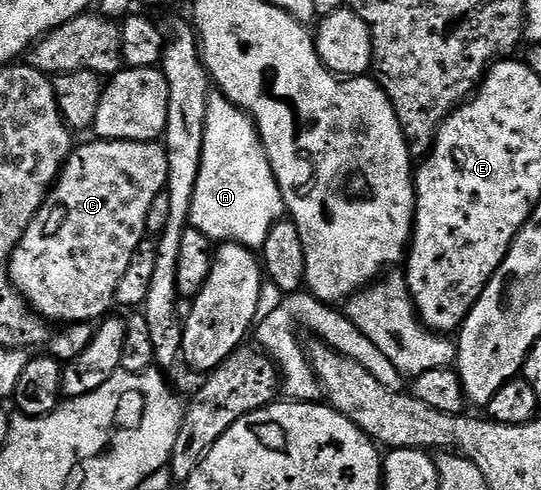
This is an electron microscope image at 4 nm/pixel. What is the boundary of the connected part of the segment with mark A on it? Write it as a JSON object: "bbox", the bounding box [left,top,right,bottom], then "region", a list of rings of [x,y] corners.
{"bbox":[189,95,286,251],"region":[[[221,95],[211,96],[206,116],[204,151],[200,163],[200,179],[196,179],[196,195],[192,195],[192,211],[189,224],[204,231],[215,243],[233,243],[246,249],[260,251],[268,239],[268,231],[283,220],[286,204],[282,202],[282,192],[276,175],[268,163],[268,155],[258,137],[258,128],[249,113],[234,105]]]}

